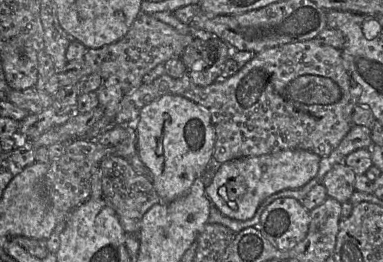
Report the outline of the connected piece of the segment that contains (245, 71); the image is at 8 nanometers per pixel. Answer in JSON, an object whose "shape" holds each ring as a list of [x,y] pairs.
{"shape":[[[315,38],[264,49],[255,54],[233,76],[219,79],[208,86],[195,85],[187,73],[181,78],[172,78],[164,74],[151,83],[143,83],[123,96],[119,111],[114,118],[103,115],[88,130],[86,136],[80,139],[95,140],[119,124],[135,123],[145,105],[166,94],[183,96],[209,112],[215,131],[213,159],[219,164],[293,149],[307,150],[320,157],[328,156],[351,129],[352,112],[357,104],[356,97],[352,94],[352,79],[341,50],[323,44]]]}

